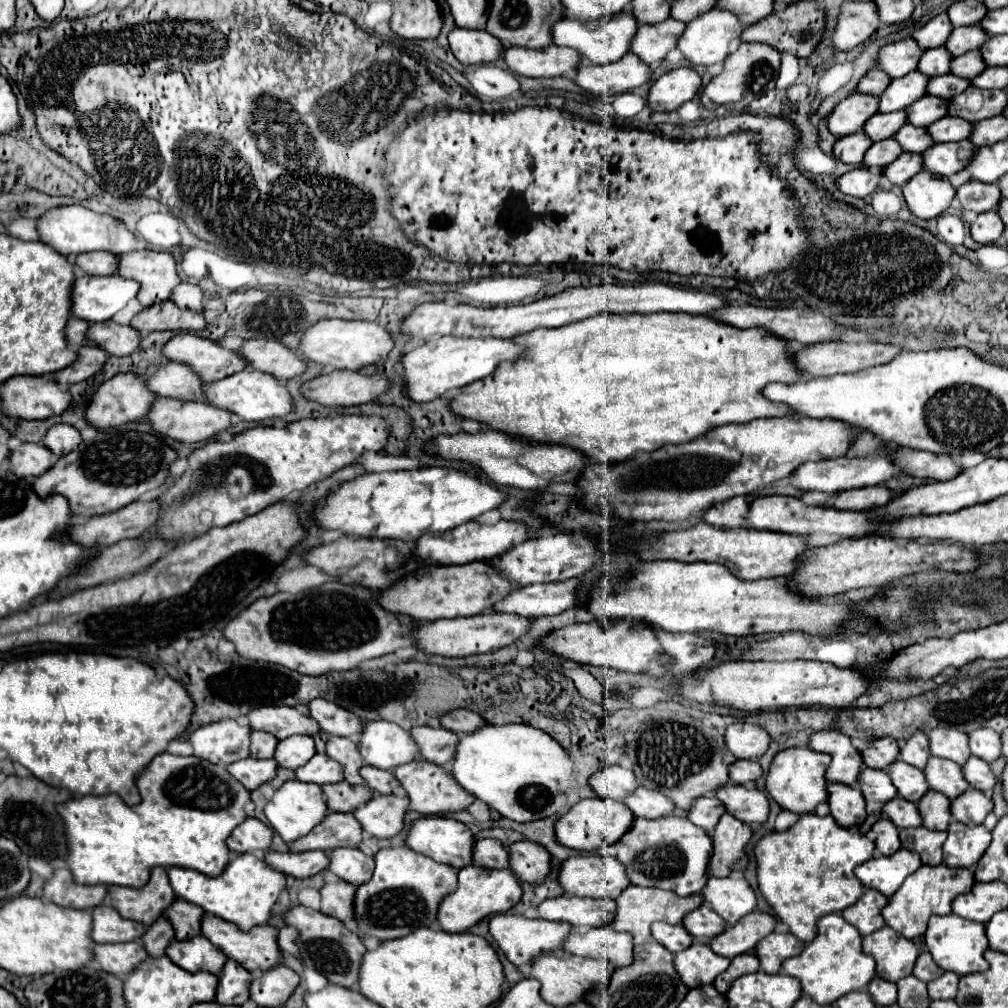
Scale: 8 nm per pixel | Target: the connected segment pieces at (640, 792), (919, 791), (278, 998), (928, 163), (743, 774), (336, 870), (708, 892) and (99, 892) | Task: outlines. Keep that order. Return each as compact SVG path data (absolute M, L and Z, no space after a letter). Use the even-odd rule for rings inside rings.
M638 787L622 803L632 809L634 817L646 817L646 819L656 819L656 817L672 815L674 809L676 809L672 799L668 799L666 795L662 795L658 791L646 789L646 787Z
M896 761L894 765L890 765L888 775L892 777L892 783L896 785L898 793L908 801L918 803L924 797L924 793L930 789L926 783L924 771L904 761Z
M276 965L264 973L254 975L250 985L250 999L260 1007L284 1007L300 983L300 975L284 965Z
M972 141L958 143L936 143L924 153L924 169L934 175L950 177L962 171L978 153L978 147Z
M738 759L736 763L730 765L730 781L734 783L754 783L762 775L762 767L756 761L746 761Z
M336 849L328 857L330 857L328 871L338 875L340 879L344 879L356 887L370 881L372 869L374 869L374 859L364 855L360 849Z
M710 877L706 883L704 901L728 921L728 925L738 923L746 913L752 913L758 905L756 893L746 879L716 879Z
M58 869L44 885L44 901L52 901L60 907L94 909L108 897L106 885L76 885L70 869Z

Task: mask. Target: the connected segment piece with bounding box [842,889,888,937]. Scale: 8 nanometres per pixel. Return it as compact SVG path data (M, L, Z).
M866 889L864 897L858 903L842 911L842 917L848 923L852 923L862 937L866 937L886 925L882 917L882 909L886 905L888 905L888 897L884 897L876 889Z

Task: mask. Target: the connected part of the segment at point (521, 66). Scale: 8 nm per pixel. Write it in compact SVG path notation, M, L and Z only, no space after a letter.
M548 45L544 49L508 47L504 51L506 65L524 77L560 77L576 73L582 57L576 49Z

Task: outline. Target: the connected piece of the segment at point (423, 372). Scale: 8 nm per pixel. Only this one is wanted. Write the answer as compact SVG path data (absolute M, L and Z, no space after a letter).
M436 337L424 345L402 355L402 379L404 397L410 401L432 401L442 397L446 391L460 389L472 381L490 375L498 363L506 359L516 359L524 347L512 343L512 339L458 339L458 337Z

